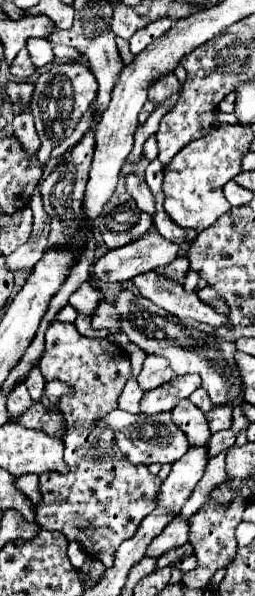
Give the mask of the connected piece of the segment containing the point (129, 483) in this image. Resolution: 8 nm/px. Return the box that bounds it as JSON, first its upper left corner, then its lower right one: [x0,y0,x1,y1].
[36,321,162,569]

